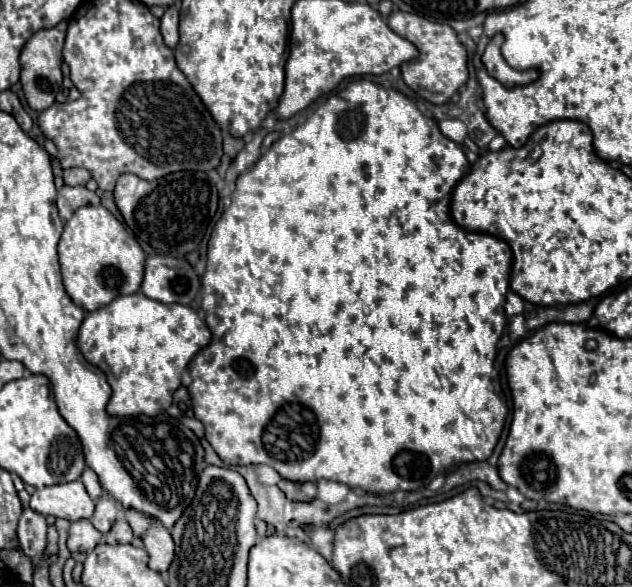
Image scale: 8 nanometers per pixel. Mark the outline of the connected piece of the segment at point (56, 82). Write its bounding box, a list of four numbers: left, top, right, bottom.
[20,20,69,111]

